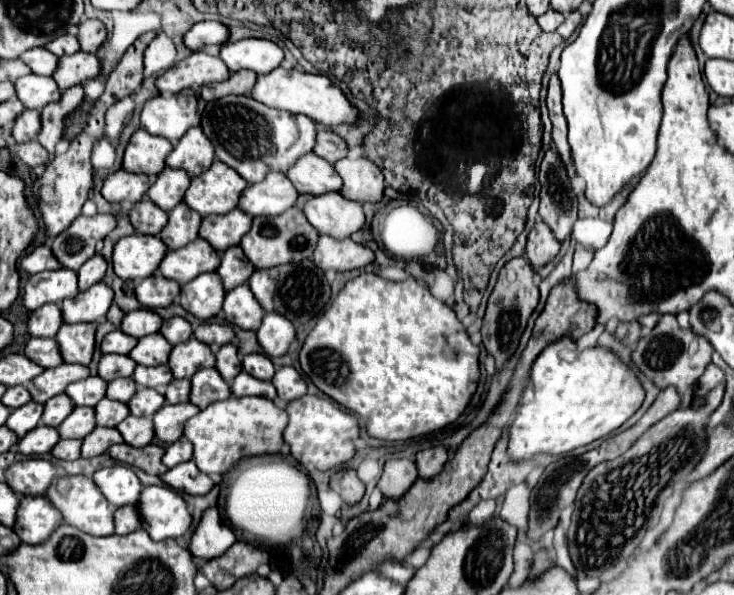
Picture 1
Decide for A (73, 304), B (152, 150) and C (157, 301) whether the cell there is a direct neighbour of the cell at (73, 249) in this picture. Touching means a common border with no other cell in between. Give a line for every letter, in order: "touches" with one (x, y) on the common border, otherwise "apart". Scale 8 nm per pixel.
A: apart
B: apart
C: apart

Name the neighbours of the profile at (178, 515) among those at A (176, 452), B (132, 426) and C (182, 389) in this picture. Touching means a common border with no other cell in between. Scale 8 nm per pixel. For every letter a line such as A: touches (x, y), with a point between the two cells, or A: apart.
A: apart
B: apart
C: apart

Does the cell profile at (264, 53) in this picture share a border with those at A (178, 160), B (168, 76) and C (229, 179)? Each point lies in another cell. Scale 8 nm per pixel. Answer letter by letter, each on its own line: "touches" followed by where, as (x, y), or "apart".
A: apart
B: touches (224, 63)
C: apart

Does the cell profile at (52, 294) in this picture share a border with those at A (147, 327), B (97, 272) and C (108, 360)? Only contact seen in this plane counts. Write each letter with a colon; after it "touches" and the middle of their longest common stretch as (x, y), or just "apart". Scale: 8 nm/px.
A: apart
B: touches (77, 282)
C: apart

